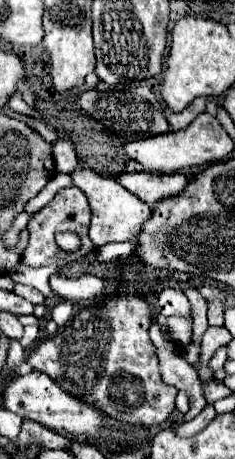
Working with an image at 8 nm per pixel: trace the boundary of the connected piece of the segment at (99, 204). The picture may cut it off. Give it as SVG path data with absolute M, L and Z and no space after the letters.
M78 168L72 174L74 186L78 186L92 208L92 224L90 224L90 240L94 242L96 248L108 244L108 242L126 242L126 240L136 240L140 234L142 224L150 218L152 214L152 206L148 206L146 202L142 202L136 194L128 192L124 186L118 186L116 180L104 178L100 174L96 174L94 170L90 172L88 168Z

